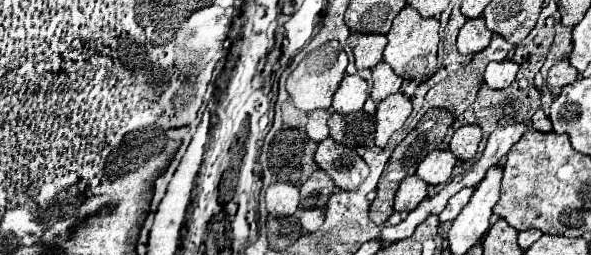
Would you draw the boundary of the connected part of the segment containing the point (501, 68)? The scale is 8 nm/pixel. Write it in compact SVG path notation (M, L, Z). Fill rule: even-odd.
M502 60L502 62L490 62L486 66L486 72L484 72L484 82L490 86L490 88L506 88L514 82L516 74L518 74L518 64L516 62L510 62L510 60Z

